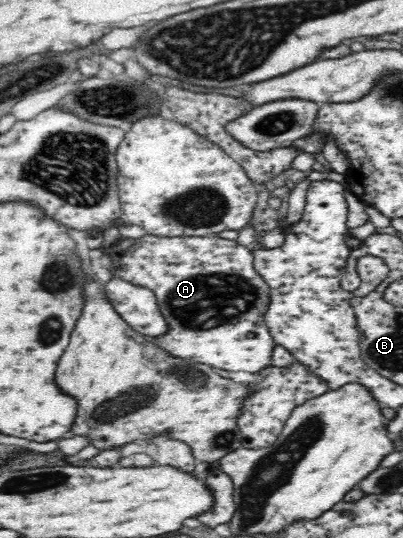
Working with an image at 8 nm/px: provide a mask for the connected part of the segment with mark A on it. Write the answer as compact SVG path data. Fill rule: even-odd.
M149 234L137 239L120 237L102 250L109 255L114 277L145 287L155 294L159 312L167 323L167 331L159 337L145 336L145 339L173 357L188 359L193 363L205 363L228 372L247 371L255 374L272 364L274 339L264 321L270 304L270 287L254 268L253 250L237 240L218 235L167 238Z

